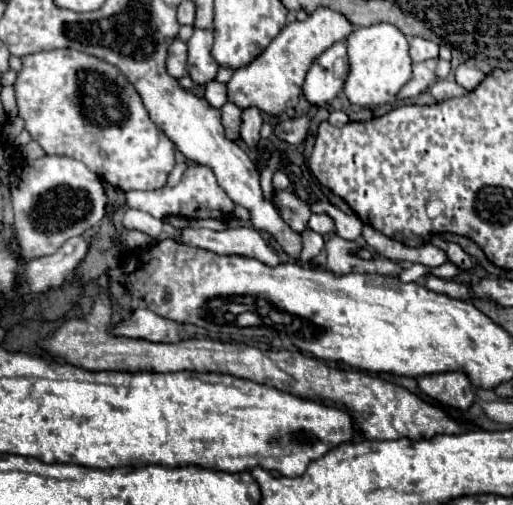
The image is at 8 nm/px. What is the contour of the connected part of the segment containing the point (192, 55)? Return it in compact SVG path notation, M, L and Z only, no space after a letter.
M195 30L187 42L187 76L195 84L207 84L217 74L217 62L211 58L213 32Z

